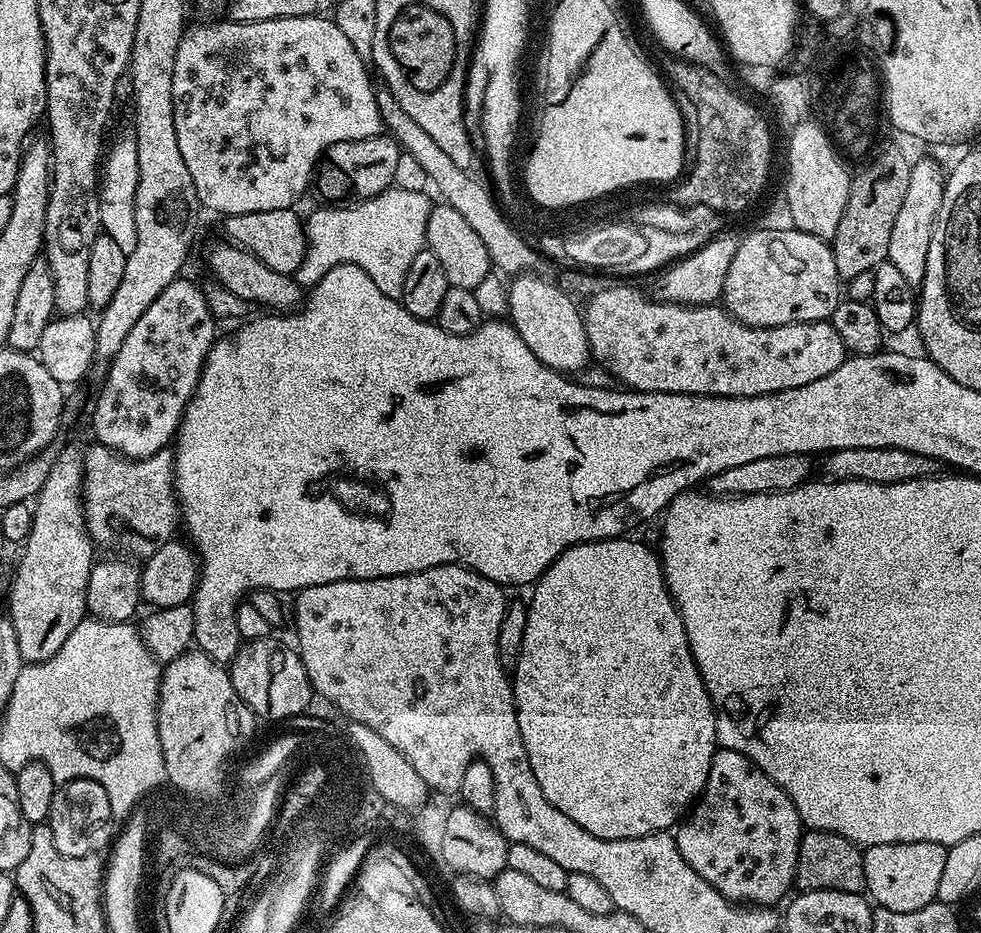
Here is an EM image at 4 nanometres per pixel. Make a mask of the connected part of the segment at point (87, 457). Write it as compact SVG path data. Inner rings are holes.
M93 443L92 448L84 448L84 523L88 525L88 535L97 549L105 548L105 553L119 554L124 558L147 558L177 535L180 519L180 501L176 499L176 474L174 471L174 452L166 447L158 454L141 460L131 460L120 456L104 445Z

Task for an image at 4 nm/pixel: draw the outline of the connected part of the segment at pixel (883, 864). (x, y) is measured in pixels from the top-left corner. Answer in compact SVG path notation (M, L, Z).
M894 842L893 844L870 846L869 848L863 849L867 895L879 907L885 908L886 910L898 910L899 912L922 910L926 905L936 900L938 881L942 875L947 853L947 847L938 842Z

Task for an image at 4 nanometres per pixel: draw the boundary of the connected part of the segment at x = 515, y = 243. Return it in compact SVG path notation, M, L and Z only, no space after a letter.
M383 86L377 87L376 101L384 119L387 135L391 136L403 151L409 152L426 169L431 187L440 191L439 199L449 204L454 210L458 210L458 214L462 214L462 218L466 218L466 222L470 222L470 226L478 233L478 238L486 242L486 250L492 259L493 269L504 274L507 274L506 272L512 272L511 274L547 273L546 270L548 266L550 267L549 261L525 242L514 227L513 221L502 211L489 185L486 186L482 181L475 180L469 169L454 163L440 149L438 142L434 142L434 138L430 138L430 134L426 134L426 130L422 130L422 126L418 126L418 122L414 122L414 118L410 118L410 114L406 114L402 106L398 106L398 98L394 98L390 89Z

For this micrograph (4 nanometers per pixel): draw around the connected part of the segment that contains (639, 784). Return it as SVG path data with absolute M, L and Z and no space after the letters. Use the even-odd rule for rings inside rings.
M625 538L575 544L567 548L540 575L531 592L532 600L527 601L526 635L522 638L522 650L514 665L516 676L514 672L511 682L512 697L516 700L518 730L522 730L526 758L530 758L530 770L534 770L538 786L542 786L542 794L546 794L550 806L558 806L558 810L562 810L562 814L566 814L570 822L578 822L578 826L582 826L582 830L590 830L594 838L625 840L669 831L699 800L718 745L716 711L702 682L702 674L694 662L680 611L664 584L664 567L660 564L659 555L644 542L632 542Z

